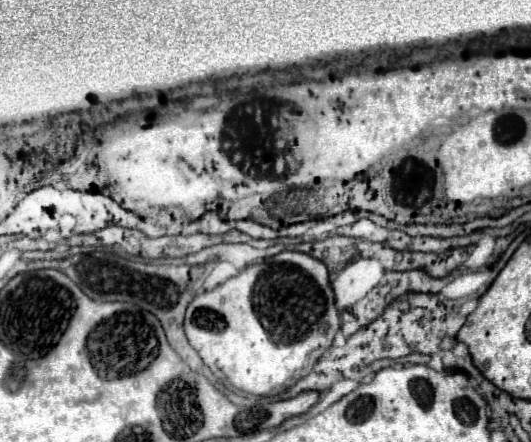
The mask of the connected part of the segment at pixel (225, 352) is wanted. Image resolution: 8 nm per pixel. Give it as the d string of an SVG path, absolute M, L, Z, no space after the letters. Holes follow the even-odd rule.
M282 251L278 255L272 255L268 259L264 259L262 263L256 263L256 265L250 265L246 269L242 269L236 277L224 281L222 285L218 285L216 289L212 291L204 291L200 295L194 297L194 301L188 305L186 309L186 319L184 319L184 331L186 331L186 337L188 337L188 343L198 351L198 355L202 357L202 361L208 365L208 367L216 367L222 371L222 375L226 377L226 381L234 387L234 389L240 389L244 393L252 393L252 395L278 395L282 391L286 391L288 387L292 387L294 383L290 381L298 381L302 377L306 377L314 363L320 359L320 355L324 353L324 349L328 349L332 345L332 339L336 335L336 331L340 329L340 313L336 311L334 307L334 293L332 293L332 287L330 287L330 279L328 279L328 269L322 261L314 259L312 255L308 253L298 253L298 251ZM288 331L294 331L294 337L290 339L290 333Z

